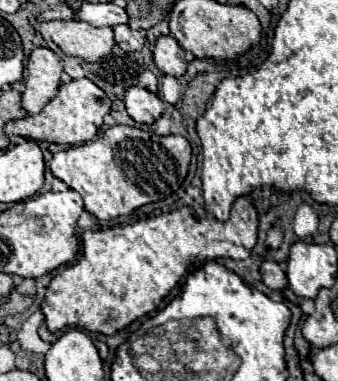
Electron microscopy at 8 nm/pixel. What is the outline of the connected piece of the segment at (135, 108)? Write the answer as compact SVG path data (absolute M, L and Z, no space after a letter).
M132 86L132 88L126 90L124 104L126 104L128 114L138 124L152 124L164 112L162 100L156 94L152 94L150 90L144 90L144 88L138 88L138 86Z

